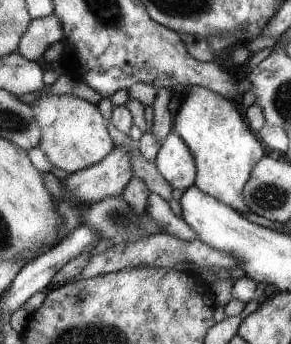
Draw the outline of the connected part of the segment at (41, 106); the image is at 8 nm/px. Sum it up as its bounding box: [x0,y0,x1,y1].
[30,92,115,174]

